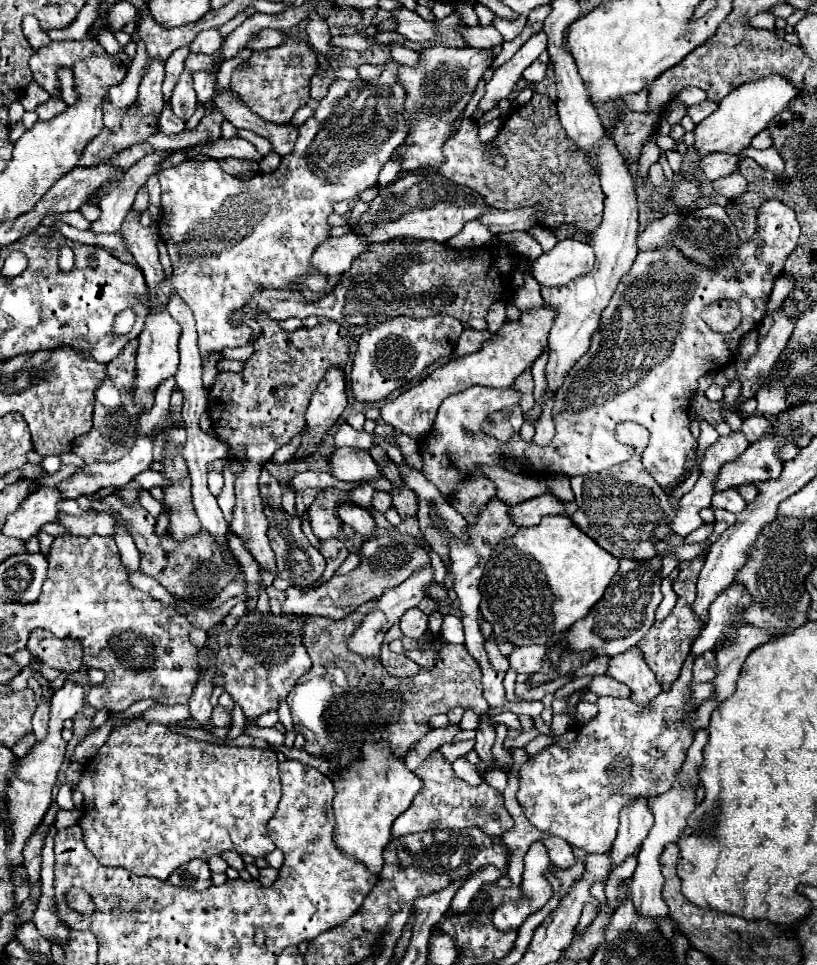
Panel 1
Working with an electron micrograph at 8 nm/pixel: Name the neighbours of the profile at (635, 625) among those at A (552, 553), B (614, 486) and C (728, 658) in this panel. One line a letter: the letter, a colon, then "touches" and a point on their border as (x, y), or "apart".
A: touches (599, 598)
B: touches (637, 561)
C: apart

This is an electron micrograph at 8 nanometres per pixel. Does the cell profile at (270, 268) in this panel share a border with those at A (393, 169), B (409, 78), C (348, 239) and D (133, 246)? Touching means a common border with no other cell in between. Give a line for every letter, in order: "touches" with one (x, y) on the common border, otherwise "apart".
A: touches (381, 169)
B: touches (403, 107)
C: touches (313, 260)
D: touches (159, 231)

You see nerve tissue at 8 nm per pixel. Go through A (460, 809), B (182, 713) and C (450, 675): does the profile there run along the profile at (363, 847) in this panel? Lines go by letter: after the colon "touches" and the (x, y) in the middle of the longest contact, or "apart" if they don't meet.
A: touches (409, 806)
B: apart
C: touches (388, 748)

